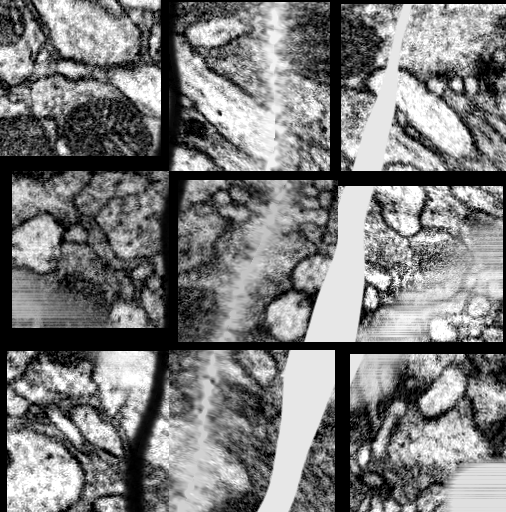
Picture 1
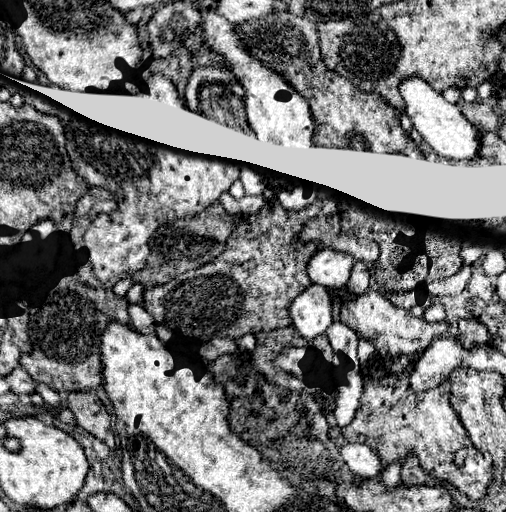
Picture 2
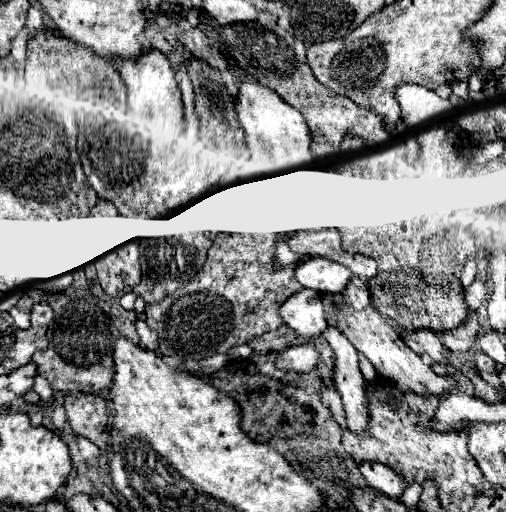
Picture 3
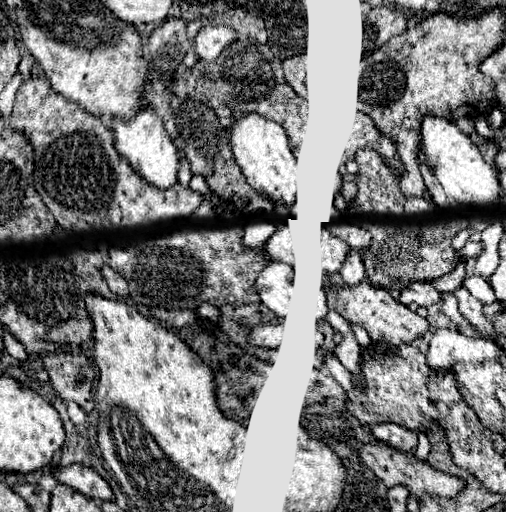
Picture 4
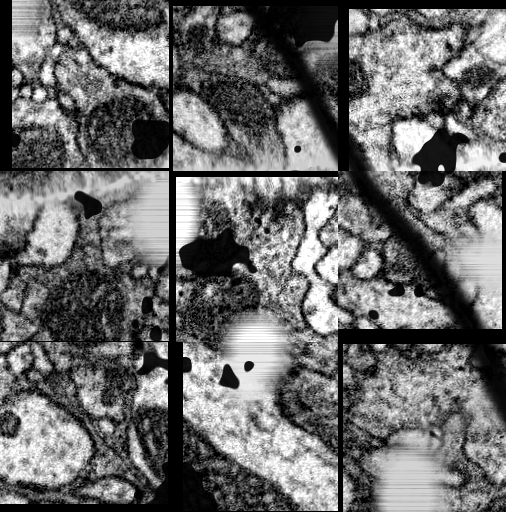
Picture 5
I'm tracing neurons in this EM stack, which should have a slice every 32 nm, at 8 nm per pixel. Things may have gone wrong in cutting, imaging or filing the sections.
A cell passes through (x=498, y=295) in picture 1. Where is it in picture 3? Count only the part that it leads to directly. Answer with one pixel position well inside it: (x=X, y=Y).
(x=498, y=311)

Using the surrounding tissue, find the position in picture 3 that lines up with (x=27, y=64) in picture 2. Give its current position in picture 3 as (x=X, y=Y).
(x=33, y=5)

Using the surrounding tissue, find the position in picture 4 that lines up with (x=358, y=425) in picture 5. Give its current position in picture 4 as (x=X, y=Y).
(x=347, y=412)

